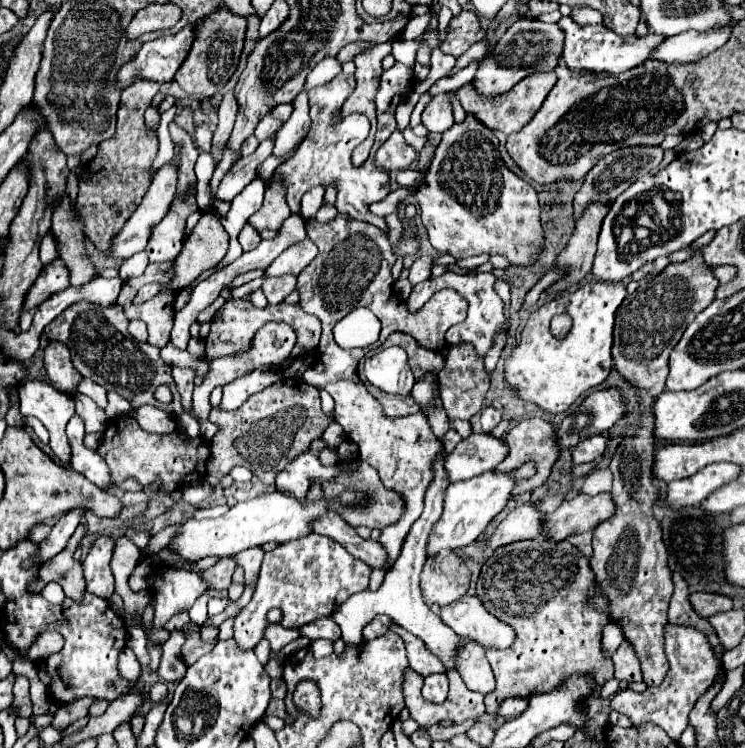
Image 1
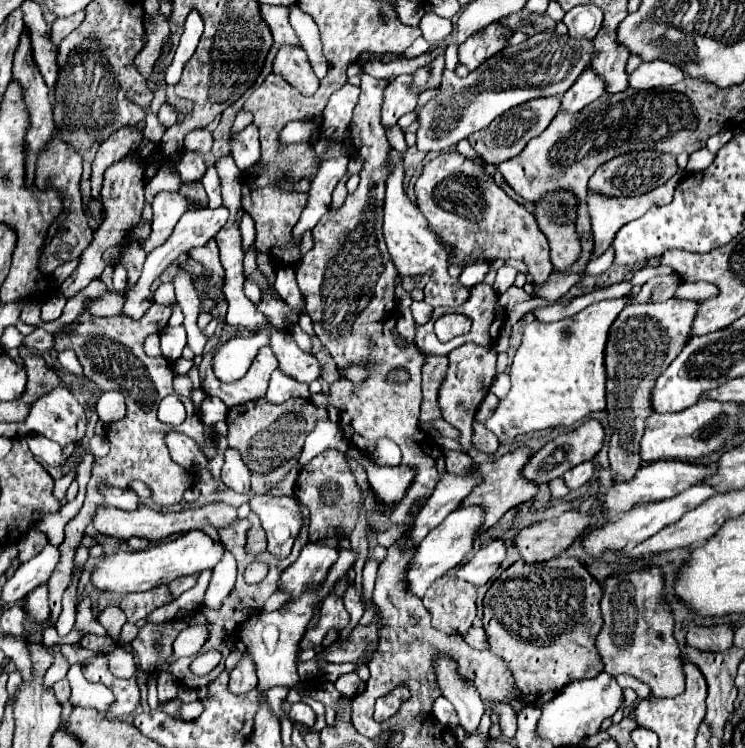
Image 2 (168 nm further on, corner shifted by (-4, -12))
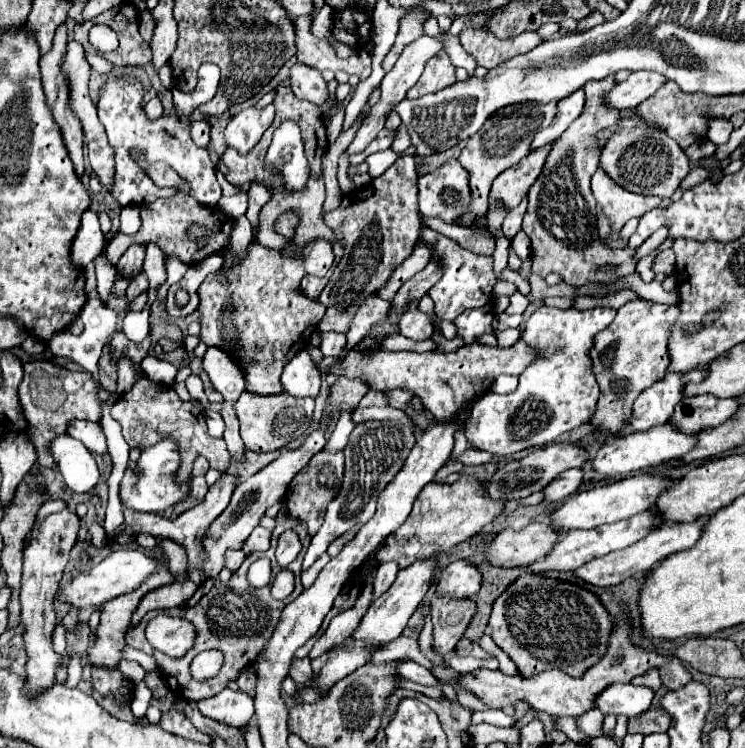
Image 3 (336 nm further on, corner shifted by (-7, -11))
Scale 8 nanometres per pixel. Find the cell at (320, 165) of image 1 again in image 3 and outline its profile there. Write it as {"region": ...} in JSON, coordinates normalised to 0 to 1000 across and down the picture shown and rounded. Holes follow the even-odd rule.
{"region":[[[565,303],[565,320],[570,320],[570,325],[581,325],[581,330],[584,330],[581,346],[589,344],[592,352],[600,352],[597,354],[597,368],[576,389],[576,397],[584,402],[584,418],[587,418],[589,426],[608,429],[621,416],[648,410],[662,400],[662,384],[667,378],[667,373],[662,368],[662,344],[638,341],[632,336],[624,336],[611,322],[600,320],[597,314],[589,314],[589,311],[579,309],[576,303]]]}

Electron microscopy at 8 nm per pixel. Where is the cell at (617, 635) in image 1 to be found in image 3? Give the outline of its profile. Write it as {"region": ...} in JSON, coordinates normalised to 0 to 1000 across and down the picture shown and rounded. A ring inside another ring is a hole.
{"region":[[[823,913],[823,918],[815,918],[801,932],[801,948],[807,948],[812,956],[839,956],[852,959],[866,953],[874,945],[877,924],[871,918],[852,918],[847,913]]]}

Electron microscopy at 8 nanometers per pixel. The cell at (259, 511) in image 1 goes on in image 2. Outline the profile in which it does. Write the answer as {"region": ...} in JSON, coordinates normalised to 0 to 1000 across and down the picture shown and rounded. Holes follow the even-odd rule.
{"region":[[[255,709],[223,727],[209,727],[188,738],[156,738],[153,743],[140,746],[126,759],[121,775],[134,789],[150,789],[158,794],[191,791],[212,781],[228,781],[242,770],[266,770],[268,765],[287,759],[298,749],[301,738],[303,738],[303,727],[298,722],[287,722],[268,709]]]}

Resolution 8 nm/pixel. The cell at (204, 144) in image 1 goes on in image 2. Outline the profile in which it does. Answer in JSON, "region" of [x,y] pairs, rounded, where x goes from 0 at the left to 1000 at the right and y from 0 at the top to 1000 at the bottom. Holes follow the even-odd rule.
{"region":[[[263,174],[263,176],[255,176],[250,184],[247,184],[247,198],[250,201],[260,201],[266,206],[279,206],[285,201],[285,179],[279,174]]]}

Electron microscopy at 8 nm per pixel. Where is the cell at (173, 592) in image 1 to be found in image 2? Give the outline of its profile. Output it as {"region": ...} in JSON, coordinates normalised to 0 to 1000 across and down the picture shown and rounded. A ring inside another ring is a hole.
{"region":[[[303,738],[298,754],[290,754],[290,759],[285,762],[285,773],[274,794],[271,810],[279,816],[293,816],[301,799],[311,791],[314,778],[317,778],[317,746],[309,738]]]}

